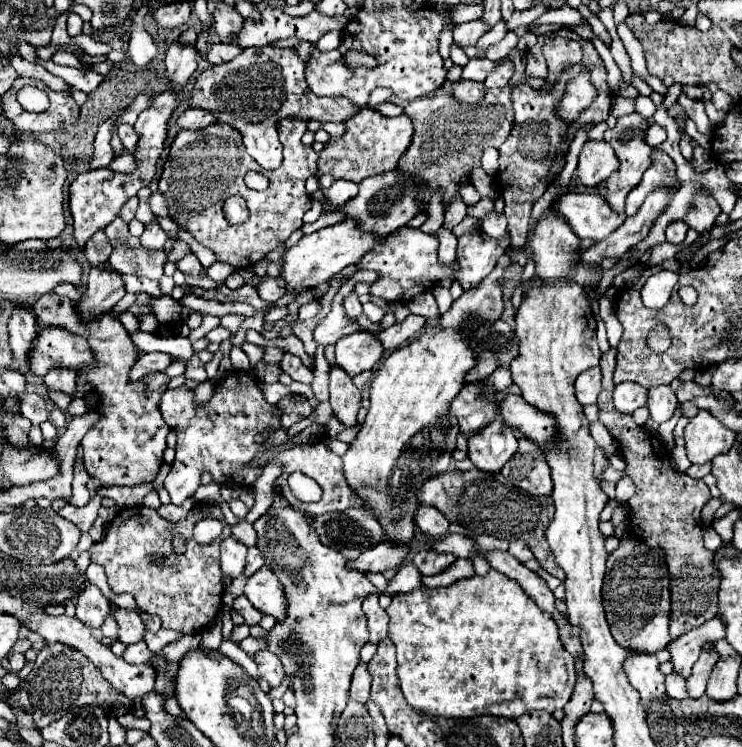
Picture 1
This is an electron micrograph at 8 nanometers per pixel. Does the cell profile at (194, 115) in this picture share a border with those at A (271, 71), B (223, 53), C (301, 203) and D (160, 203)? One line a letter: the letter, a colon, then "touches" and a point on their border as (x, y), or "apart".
A: touches (207, 111)
B: apart
C: touches (199, 128)
D: apart

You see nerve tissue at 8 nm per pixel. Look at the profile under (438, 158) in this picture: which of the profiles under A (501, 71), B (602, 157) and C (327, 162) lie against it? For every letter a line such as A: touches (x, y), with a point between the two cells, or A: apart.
A: touches (497, 87)
B: apart
C: touches (411, 138)

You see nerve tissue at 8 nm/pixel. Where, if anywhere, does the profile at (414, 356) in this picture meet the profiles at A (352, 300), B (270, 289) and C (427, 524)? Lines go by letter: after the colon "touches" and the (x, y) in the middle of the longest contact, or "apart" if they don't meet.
A: apart
B: apart
C: touches (414, 515)

